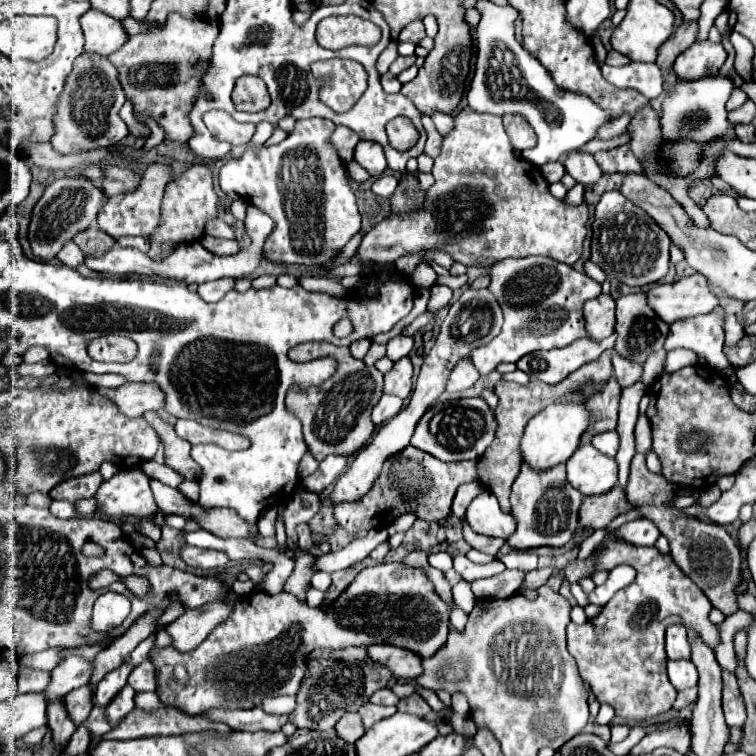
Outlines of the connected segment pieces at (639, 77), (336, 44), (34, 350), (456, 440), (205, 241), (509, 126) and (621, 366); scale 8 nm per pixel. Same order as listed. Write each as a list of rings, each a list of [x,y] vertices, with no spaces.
[[[629,63],[623,67],[603,65],[601,71],[611,85],[635,89],[647,99],[657,99],[663,93],[663,73],[655,63]]]
[[[327,17],[317,25],[317,43],[325,49],[343,49],[349,45],[375,45],[377,27],[357,17]]]
[[[29,347],[23,355],[23,361],[27,361],[27,363],[37,363],[37,361],[43,361],[43,359],[49,359],[47,347]]]
[[[481,397],[437,401],[419,419],[417,429],[411,437],[411,445],[431,453],[441,461],[463,461],[463,459],[475,461],[491,445],[495,429],[497,429],[497,423],[495,423],[493,411],[487,407],[487,403]]]
[[[203,235],[199,239],[199,243],[211,251],[213,255],[235,255],[239,251],[239,245],[237,241],[227,241],[227,239],[215,239],[215,237],[209,237],[209,235]]]
[[[505,115],[503,117],[503,127],[511,139],[513,149],[523,151],[529,147],[535,147],[535,133],[531,127],[527,127],[527,121],[519,115]]]
[[[613,355],[613,369],[615,369],[615,377],[621,383],[621,387],[629,387],[633,383],[637,383],[641,379],[643,367],[637,363],[631,363],[619,355]]]

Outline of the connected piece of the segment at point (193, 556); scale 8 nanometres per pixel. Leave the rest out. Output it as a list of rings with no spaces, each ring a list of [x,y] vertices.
[[[183,547],[181,553],[183,561],[189,567],[199,567],[199,569],[215,569],[215,567],[227,567],[229,557],[223,551],[213,551],[213,549],[199,549],[199,547]]]

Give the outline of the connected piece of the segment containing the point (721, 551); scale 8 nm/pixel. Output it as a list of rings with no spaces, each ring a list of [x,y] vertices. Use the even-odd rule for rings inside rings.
[[[637,455],[631,461],[627,501],[641,513],[641,517],[653,521],[659,527],[661,535],[665,535],[669,541],[671,557],[683,569],[683,573],[693,583],[697,583],[699,589],[703,589],[711,605],[717,607],[723,615],[731,615],[737,609],[735,587],[737,587],[737,581],[741,579],[741,559],[739,559],[739,547],[729,537],[729,533],[717,523],[705,523],[705,521],[681,515],[679,509],[673,505],[675,493],[671,489],[671,483],[667,483],[663,475],[649,473],[649,469],[645,467],[643,455]]]

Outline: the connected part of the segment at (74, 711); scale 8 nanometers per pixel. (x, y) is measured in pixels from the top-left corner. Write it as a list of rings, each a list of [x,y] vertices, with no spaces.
[[[87,685],[71,691],[69,695],[65,695],[65,709],[67,709],[69,719],[75,725],[81,725],[89,717],[91,707],[93,707],[93,703],[91,703],[91,689]]]

